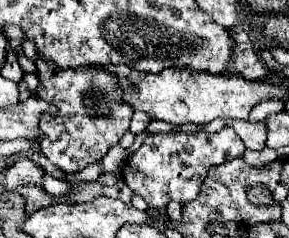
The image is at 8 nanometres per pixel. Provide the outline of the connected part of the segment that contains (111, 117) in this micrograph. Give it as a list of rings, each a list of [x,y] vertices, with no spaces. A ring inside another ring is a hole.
[[[41,56],[35,58],[35,66],[37,66],[37,78],[39,78],[35,96],[49,104],[55,104],[59,110],[57,118],[41,118],[41,150],[43,150],[43,154],[59,170],[63,170],[67,174],[77,172],[77,170],[85,168],[87,164],[101,160],[107,154],[107,150],[111,146],[115,146],[121,140],[121,136],[129,130],[133,108],[123,100],[123,94],[125,94],[125,90],[135,92],[137,86],[133,82],[129,86],[121,86],[121,82],[117,80],[117,76],[113,72],[97,68],[97,66],[83,66],[77,70],[61,70],[51,60],[45,60]]]

